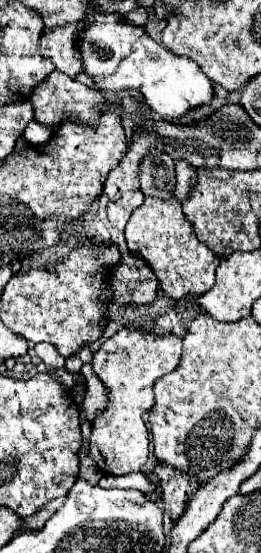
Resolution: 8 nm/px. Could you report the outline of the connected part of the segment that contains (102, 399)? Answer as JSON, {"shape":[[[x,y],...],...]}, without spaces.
{"shape":[[[84,364],[81,374],[85,377],[87,383],[87,396],[83,400],[81,406],[81,414],[87,422],[91,422],[93,418],[97,418],[97,414],[101,410],[105,410],[109,406],[109,398],[107,398],[107,388],[103,386],[103,382],[99,382],[97,374],[93,371],[91,364]]]}

